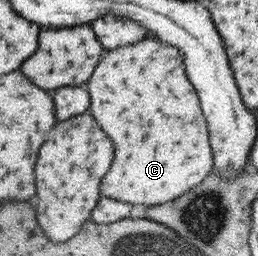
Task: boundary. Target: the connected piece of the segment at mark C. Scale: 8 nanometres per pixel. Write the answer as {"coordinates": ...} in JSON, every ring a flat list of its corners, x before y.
{"coordinates":[[156,39,108,51,86,81,90,115,114,145,114,161,100,181,100,195,150,207,198,185,212,171,206,123,186,81,178,49]]}

